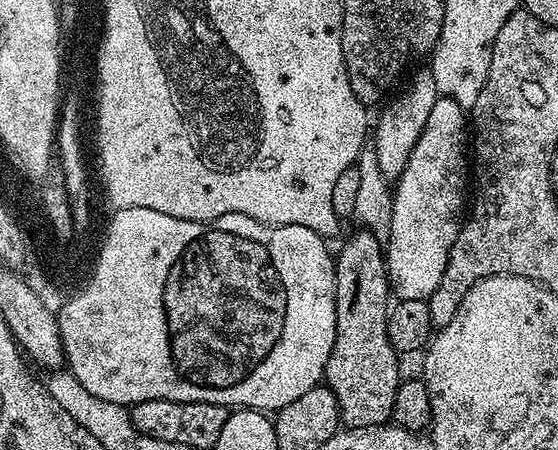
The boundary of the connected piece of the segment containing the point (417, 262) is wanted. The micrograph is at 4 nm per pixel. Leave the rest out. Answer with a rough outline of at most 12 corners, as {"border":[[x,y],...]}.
{"border":[[437,96],[392,193],[388,288],[432,296],[466,209],[466,109]]}

